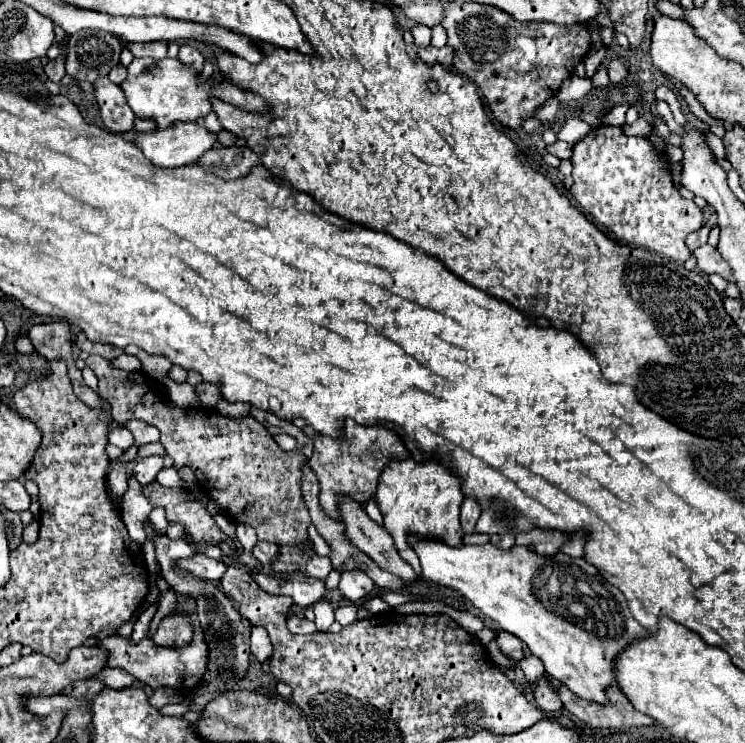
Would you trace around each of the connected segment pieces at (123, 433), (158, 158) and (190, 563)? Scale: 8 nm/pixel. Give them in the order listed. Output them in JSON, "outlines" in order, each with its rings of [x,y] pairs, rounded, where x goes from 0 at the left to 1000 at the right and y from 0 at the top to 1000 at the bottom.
{"outlines":[[[[154,575],[149,580],[149,599],[157,599],[162,604],[173,604],[179,599],[179,585],[168,575]]],[[[238,166],[219,176],[189,179],[179,187],[179,195],[187,198],[208,225],[232,227],[264,217],[289,190],[291,182],[264,166]]],[[[262,747],[256,752],[243,752],[240,763],[254,769],[254,771],[259,771],[259,774],[264,774],[264,777],[283,779],[283,782],[294,782],[302,774],[302,769],[305,769],[302,758],[281,752],[275,747]]]]}

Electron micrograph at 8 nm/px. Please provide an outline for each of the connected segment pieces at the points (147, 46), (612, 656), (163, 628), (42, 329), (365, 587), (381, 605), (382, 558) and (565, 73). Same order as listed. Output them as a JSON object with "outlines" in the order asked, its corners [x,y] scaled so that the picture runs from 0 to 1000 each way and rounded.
{"outlines":[[[[181,58],[170,61],[170,66],[179,71],[179,77],[203,77],[203,79],[219,79],[224,74],[224,58]]],[[[554,725],[552,731],[568,763],[568,774],[562,777],[565,782],[613,793],[664,841],[697,857],[713,873],[713,879],[732,892],[732,903],[742,914],[748,914],[783,941],[817,949],[815,925],[828,922],[823,900],[828,882],[844,865],[858,857],[868,857],[871,852],[850,833],[836,798],[817,782],[812,782],[796,760],[791,760],[783,750],[769,752],[756,744],[748,744],[742,750],[726,750],[707,736],[686,736],[681,742],[667,739],[659,731],[603,736],[587,725]]],[[[235,822],[213,838],[205,863],[219,871],[246,871],[256,863],[256,857],[259,857],[259,838],[254,828],[246,822]]],[[[74,432],[63,437],[47,437],[39,445],[39,456],[44,467],[63,486],[85,483],[90,491],[98,491],[95,480],[95,443],[87,432]]],[[[463,769],[455,782],[455,795],[468,806],[468,809],[482,809],[487,803],[495,803],[501,798],[503,787],[493,777],[490,769]]],[[[505,802],[497,808],[490,809],[486,813],[487,818],[497,822],[501,828],[509,825],[517,825],[517,822],[525,822],[526,817],[517,812],[509,802]]],[[[460,672],[455,688],[466,709],[466,723],[477,736],[482,736],[490,747],[495,747],[511,766],[533,774],[541,785],[552,787],[560,782],[557,769],[536,750],[525,728],[525,720],[514,709],[501,704],[482,677]]],[[[595,1],[597,9],[597,26],[595,36],[603,47],[603,61],[611,63],[611,93],[638,109],[638,114],[646,120],[646,125],[654,131],[656,144],[664,155],[664,160],[672,168],[697,174],[705,160],[713,160],[723,141],[729,141],[737,131],[748,125],[753,112],[772,96],[772,87],[791,71],[793,63],[793,44],[791,34],[745,34],[745,31],[713,31],[699,34],[702,36],[718,36],[715,42],[699,42],[699,50],[707,50],[718,58],[718,71],[710,74],[702,66],[694,63],[694,36],[689,36],[689,23],[678,20],[678,15],[662,9],[662,7],[646,7],[646,4],[611,4],[611,1]]]]}

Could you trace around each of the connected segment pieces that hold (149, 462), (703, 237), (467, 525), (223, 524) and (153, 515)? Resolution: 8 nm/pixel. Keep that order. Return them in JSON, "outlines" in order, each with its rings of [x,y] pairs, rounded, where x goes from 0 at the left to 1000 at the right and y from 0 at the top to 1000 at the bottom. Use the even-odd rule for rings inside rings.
{"outlines":[[[[197,615],[197,618],[189,618],[181,629],[179,629],[179,642],[189,650],[189,653],[197,653],[197,650],[205,650],[211,637],[219,631],[219,618],[216,615]]],[[[945,303],[936,311],[926,314],[922,318],[922,322],[919,322],[919,330],[922,330],[922,335],[925,335],[925,338],[933,338],[936,332],[946,330],[949,327],[952,314],[953,307],[948,303]]],[[[624,672],[619,680],[619,709],[624,717],[638,717],[638,707],[643,699],[643,680],[638,672]]],[[[285,693],[286,699],[294,708],[294,711],[310,725],[315,724],[317,719],[317,705],[311,703],[307,697],[302,694],[289,694]]],[[[207,682],[200,693],[203,701],[203,712],[208,723],[219,723],[224,720],[224,699],[221,686],[217,682]]]]}

